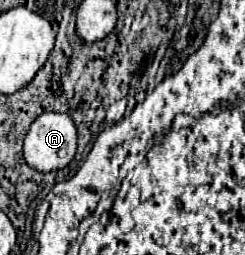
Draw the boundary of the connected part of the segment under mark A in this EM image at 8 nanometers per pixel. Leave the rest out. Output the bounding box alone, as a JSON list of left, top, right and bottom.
[24,113,76,171]

